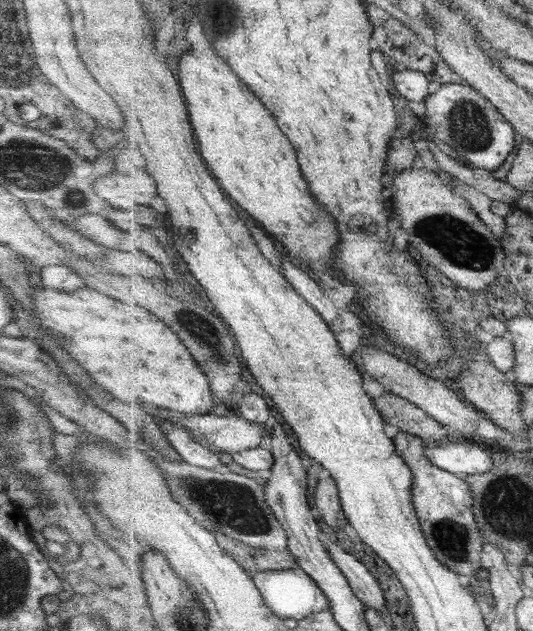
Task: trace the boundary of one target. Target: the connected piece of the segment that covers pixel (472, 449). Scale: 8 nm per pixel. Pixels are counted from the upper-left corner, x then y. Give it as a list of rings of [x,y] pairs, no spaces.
[[[432,441],[429,442],[431,442],[431,446],[428,447],[426,455],[432,460],[432,463],[436,464],[437,467],[444,468],[445,471],[453,472],[457,476],[481,475],[489,471],[489,468],[493,465],[491,450],[483,444],[471,444],[471,442],[444,442],[433,446],[435,443]]]

